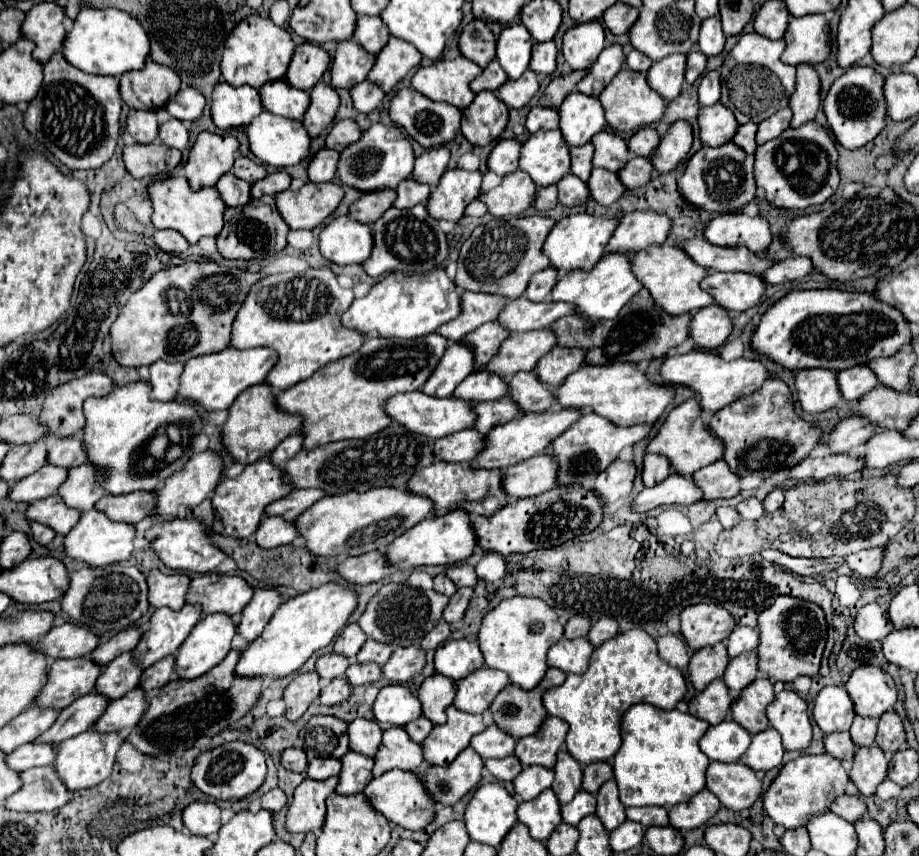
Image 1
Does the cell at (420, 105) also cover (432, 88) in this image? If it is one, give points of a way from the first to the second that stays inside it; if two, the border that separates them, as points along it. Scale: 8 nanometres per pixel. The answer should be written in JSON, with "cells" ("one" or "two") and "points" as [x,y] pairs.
{"cells":"two","points":[[411,87],[430,100],[447,102],[462,111]]}

